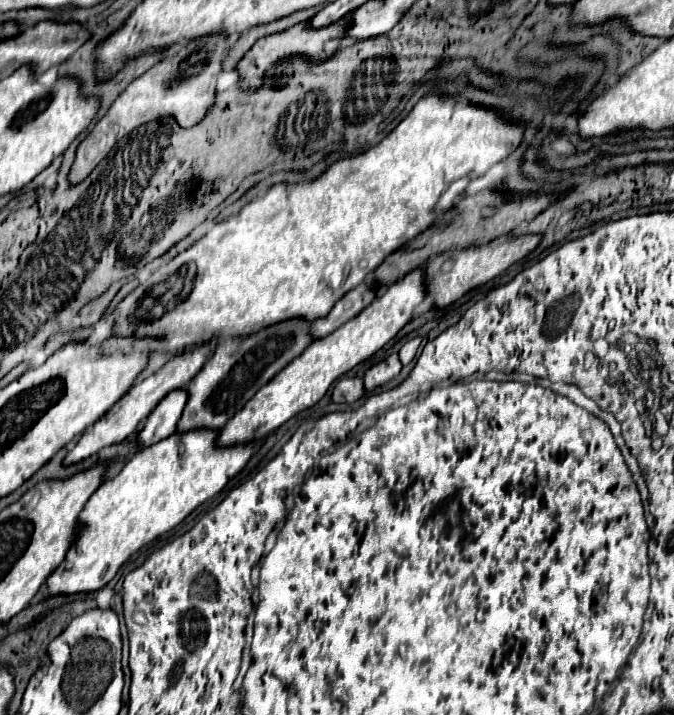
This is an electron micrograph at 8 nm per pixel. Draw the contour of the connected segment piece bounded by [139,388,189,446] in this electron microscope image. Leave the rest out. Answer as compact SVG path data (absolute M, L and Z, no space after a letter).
M177 388L173 392L169 392L159 404L157 408L149 414L143 430L139 432L139 442L141 446L151 446L163 438L167 438L169 434L173 434L177 422L181 420L181 414L185 410L187 404L187 390Z

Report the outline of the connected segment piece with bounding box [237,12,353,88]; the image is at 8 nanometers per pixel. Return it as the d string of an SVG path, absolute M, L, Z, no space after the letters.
M353 12L345 14L343 20L335 22L335 24L329 24L325 28L313 28L311 26L311 20L305 20L305 22L299 22L283 32L277 32L277 34L269 34L269 36L263 36L259 38L253 48L243 56L243 60L239 62L237 70L241 74L241 86L243 88L249 88L249 86L259 86L261 84L261 74L267 74L271 64L283 56L289 56L289 54L307 54L311 58L319 58L319 60L325 60L329 58L331 54L335 54L339 48L343 46L351 46L349 38L345 38L345 30L349 30L349 18L351 18Z

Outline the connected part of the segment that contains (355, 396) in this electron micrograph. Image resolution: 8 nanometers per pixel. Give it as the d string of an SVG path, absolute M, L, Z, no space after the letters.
M353 376L353 378L341 378L335 388L333 388L333 402L347 402L347 404L353 404L355 400L359 400L363 396L365 388L363 388L363 380L359 376Z

